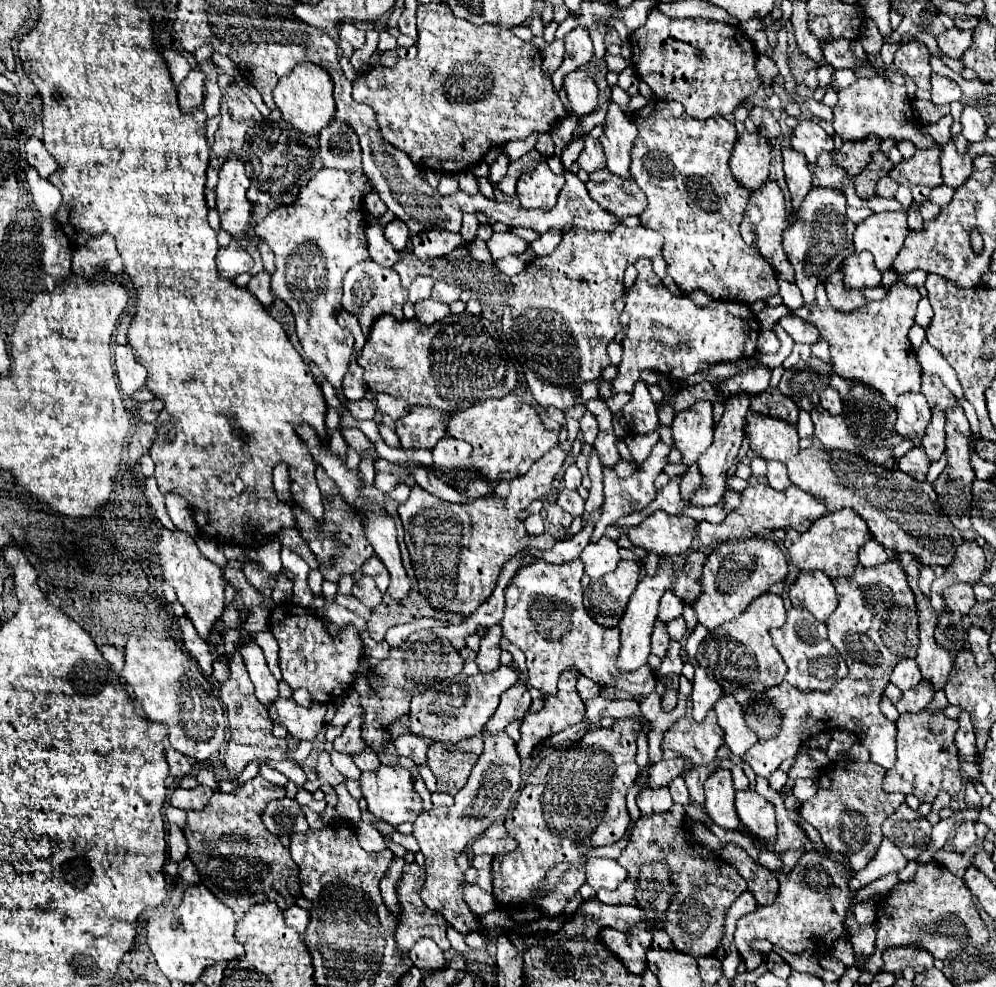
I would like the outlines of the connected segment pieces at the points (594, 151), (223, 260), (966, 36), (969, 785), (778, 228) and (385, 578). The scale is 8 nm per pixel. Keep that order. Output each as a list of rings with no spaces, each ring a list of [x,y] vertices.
[[[586,136],[584,150],[582,150],[580,158],[578,158],[578,164],[586,172],[594,172],[594,170],[604,170],[606,168],[606,156],[602,154],[602,146],[600,146],[598,140],[592,140],[590,136]]]
[[[232,240],[226,248],[218,250],[216,264],[218,264],[218,274],[228,280],[234,280],[238,274],[250,272],[250,268],[254,266],[252,256],[236,240]]]
[[[952,28],[952,30],[946,30],[944,36],[936,38],[936,42],[938,42],[938,48],[940,48],[946,56],[950,56],[950,58],[954,58],[954,60],[960,60],[962,54],[964,54],[964,52],[970,48],[970,44],[972,44],[972,32],[970,32],[970,30]]]
[[[968,780],[966,782],[966,790],[964,790],[964,802],[968,808],[976,808],[980,810],[980,794],[976,792],[976,780]]]
[[[766,180],[766,186],[762,190],[756,190],[750,198],[750,206],[746,210],[746,218],[742,220],[742,236],[748,238],[748,234],[756,234],[758,236],[758,250],[760,254],[768,260],[768,264],[776,270],[778,278],[794,284],[794,270],[782,250],[782,230],[788,226],[788,212],[784,206],[784,194],[778,188],[778,184],[774,180]]]
[[[372,556],[370,560],[366,560],[364,566],[362,566],[362,570],[364,570],[364,574],[368,574],[368,576],[372,576],[372,578],[376,580],[380,592],[386,592],[386,590],[388,590],[390,574],[388,574],[384,562],[382,562],[378,556]]]

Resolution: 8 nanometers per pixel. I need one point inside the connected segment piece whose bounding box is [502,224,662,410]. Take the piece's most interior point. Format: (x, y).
(578, 282)

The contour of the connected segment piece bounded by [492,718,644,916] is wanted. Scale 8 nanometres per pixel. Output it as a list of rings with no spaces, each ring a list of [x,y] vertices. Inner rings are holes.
[[[622,718],[614,722],[614,728],[594,728],[588,730],[580,740],[552,750],[546,758],[540,760],[540,764],[534,768],[534,772],[528,776],[526,786],[522,788],[516,808],[510,816],[506,816],[504,826],[506,830],[518,840],[518,850],[506,856],[496,856],[492,862],[492,878],[494,878],[494,898],[504,904],[508,910],[522,908],[526,904],[538,906],[544,916],[558,916],[566,902],[576,894],[576,890],[584,884],[584,854],[590,848],[606,846],[618,842],[630,822],[630,814],[626,808],[626,796],[630,786],[634,784],[638,776],[638,764],[636,764],[636,736],[644,726],[638,720]],[[558,862],[572,862],[574,868],[566,872],[562,882],[554,892],[548,896],[534,896],[532,892],[540,888],[542,878],[546,876],[548,868],[552,868]]]

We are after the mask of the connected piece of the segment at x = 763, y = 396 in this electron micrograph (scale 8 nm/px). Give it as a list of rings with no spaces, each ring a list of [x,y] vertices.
[[[766,388],[760,394],[754,394],[750,398],[750,410],[758,414],[770,414],[774,418],[782,418],[790,424],[796,424],[798,420],[798,404],[784,396],[778,388]]]

